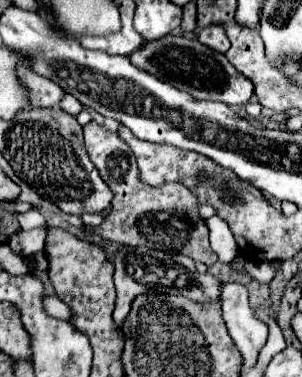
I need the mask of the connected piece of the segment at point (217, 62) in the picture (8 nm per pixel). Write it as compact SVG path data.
M165 35L163 39L145 41L139 49L135 49L127 59L155 75L161 81L169 81L173 87L179 87L181 91L189 91L195 99L207 99L207 101L221 101L227 105L243 105L253 95L253 83L243 77L223 53L217 53L209 49L207 45L199 43L197 39L187 39L183 35Z

